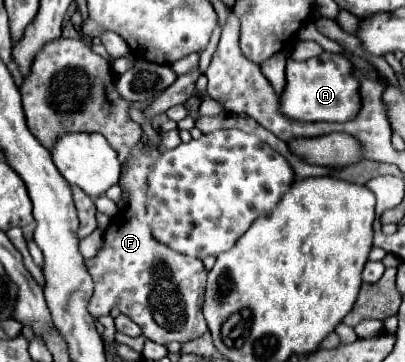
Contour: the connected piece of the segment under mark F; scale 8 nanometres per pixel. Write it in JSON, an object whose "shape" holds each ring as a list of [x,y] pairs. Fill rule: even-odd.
{"shape":[[[145,138],[131,148],[127,160],[123,162],[119,180],[119,186],[127,192],[129,202],[117,214],[117,218],[111,220],[109,228],[105,230],[103,248],[95,258],[85,260],[85,268],[89,268],[95,282],[89,302],[91,316],[107,316],[111,308],[119,308],[121,314],[139,324],[145,338],[167,346],[169,342],[185,344],[209,332],[201,312],[207,270],[203,260],[165,248],[165,244],[159,244],[153,232],[149,232],[145,218],[145,196],[147,178],[157,162],[157,156],[161,156],[161,152]]]}

